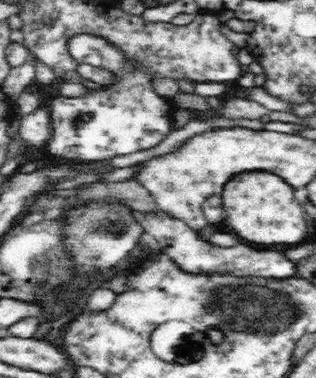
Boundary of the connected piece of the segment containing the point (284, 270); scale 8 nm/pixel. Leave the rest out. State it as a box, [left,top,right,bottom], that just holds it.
[131,208,297,280]

